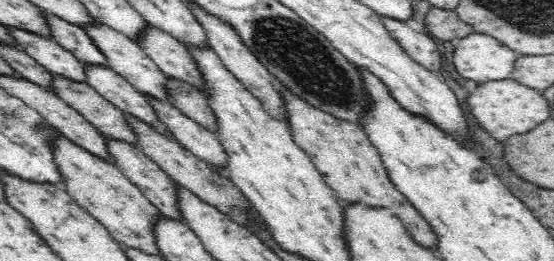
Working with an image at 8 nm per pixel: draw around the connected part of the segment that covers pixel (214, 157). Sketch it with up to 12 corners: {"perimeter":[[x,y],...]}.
{"perimeter":[[150,99],[169,135],[214,168],[227,151],[216,133],[173,106]]}

